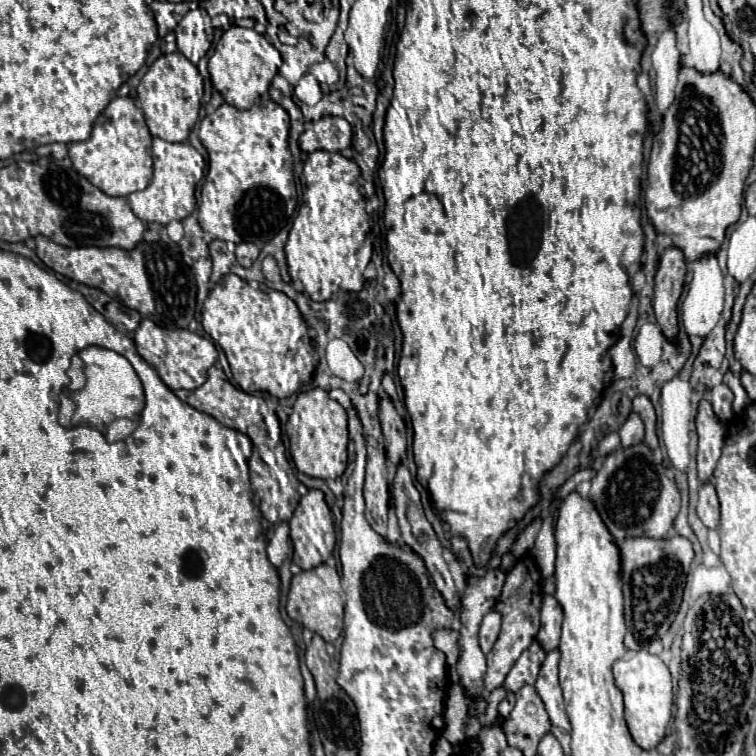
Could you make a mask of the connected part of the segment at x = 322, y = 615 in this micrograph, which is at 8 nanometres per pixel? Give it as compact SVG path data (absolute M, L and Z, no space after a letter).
M319 565L311 571L301 571L291 579L291 589L287 597L287 615L297 621L299 625L311 629L313 633L321 635L327 643L335 641L344 629L345 594L339 575L329 565Z

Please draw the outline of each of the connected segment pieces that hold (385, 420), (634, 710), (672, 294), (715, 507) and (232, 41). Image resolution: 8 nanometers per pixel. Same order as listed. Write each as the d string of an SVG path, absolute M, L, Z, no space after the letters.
M383 397L379 401L379 421L387 443L387 455L397 465L405 455L407 437L405 437L405 423L389 397Z
M647 649L631 651L623 659L613 663L613 675L617 687L623 691L625 699L625 721L629 725L631 737L641 749L653 749L665 737L671 709L673 709L673 691L671 691L671 673L669 667Z
M669 247L655 273L655 317L663 329L667 341L677 343L679 335L679 317L677 317L677 303L683 293L685 283L685 257L681 249Z
M713 483L701 485L697 515L707 529L717 529L717 525L719 525L719 501L717 501L717 493L715 493Z
M231 25L223 33L221 41L215 47L215 53L209 59L213 87L221 93L225 103L233 105L235 109L249 109L259 99L259 95L263 95L269 89L271 79L277 75L279 67L281 67L279 51L257 31L243 29L237 25Z

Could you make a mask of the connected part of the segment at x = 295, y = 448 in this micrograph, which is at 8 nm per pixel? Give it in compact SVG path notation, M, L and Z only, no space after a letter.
M317 387L317 389L309 389L309 391L299 393L285 429L289 435L291 459L301 473L305 473L309 477L319 477L319 479L337 479L343 475L345 465L347 465L347 411L337 401L333 401L327 395L327 391Z

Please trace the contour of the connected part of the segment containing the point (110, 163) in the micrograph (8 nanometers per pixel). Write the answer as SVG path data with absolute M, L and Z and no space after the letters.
M115 97L105 107L105 111L97 117L91 137L81 143L69 143L69 159L73 161L73 169L89 179L95 187L111 197L127 197L135 191L141 191L149 185L153 177L153 161L151 161L151 133L145 125L145 117L141 109L135 107L131 97Z

